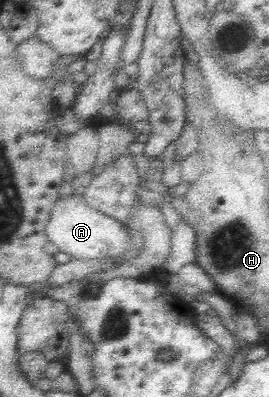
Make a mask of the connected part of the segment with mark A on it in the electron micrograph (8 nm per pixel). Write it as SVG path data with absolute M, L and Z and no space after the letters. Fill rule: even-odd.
M79 192L56 200L46 224L45 242L77 260L121 258L131 254L132 249L132 238L118 220L94 210Z

